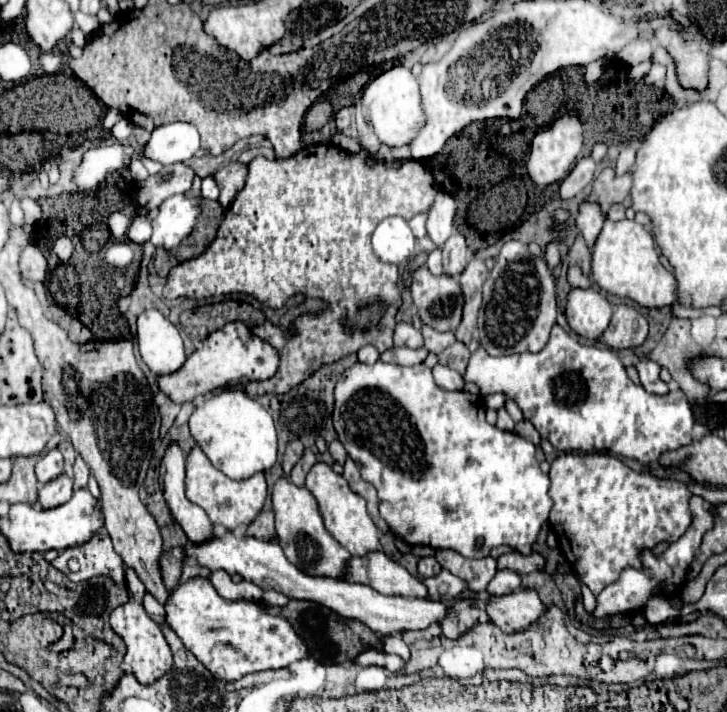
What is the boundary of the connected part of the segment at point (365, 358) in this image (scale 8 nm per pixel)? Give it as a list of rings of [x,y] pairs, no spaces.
[[[366,346],[358,352],[358,360],[364,362],[364,364],[374,364],[374,362],[380,360],[380,352],[374,346]]]

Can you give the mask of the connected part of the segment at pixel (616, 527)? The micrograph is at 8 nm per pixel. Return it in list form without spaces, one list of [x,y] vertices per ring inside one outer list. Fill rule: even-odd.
[[[560,454],[552,462],[550,480],[550,498],[554,502],[550,524],[560,538],[558,550],[568,566],[574,570],[578,582],[588,586],[596,596],[608,584],[616,582],[624,568],[640,568],[642,550],[652,550],[656,544],[662,542],[676,542],[692,524],[692,492],[686,484],[634,472],[612,454]]]

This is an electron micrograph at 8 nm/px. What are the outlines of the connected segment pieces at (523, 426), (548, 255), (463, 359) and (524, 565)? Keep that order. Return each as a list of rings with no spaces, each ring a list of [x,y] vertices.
[[[520,420],[520,422],[516,424],[514,432],[516,432],[516,434],[520,434],[522,438],[530,440],[530,442],[532,442],[532,444],[536,444],[536,448],[538,448],[538,444],[540,444],[540,434],[536,432],[536,428],[534,428],[528,420]]]
[[[556,240],[548,242],[548,246],[544,250],[544,258],[546,258],[546,262],[548,262],[550,268],[554,268],[560,262],[560,248],[558,248],[558,242]]]
[[[454,342],[450,348],[446,348],[444,352],[438,354],[438,362],[440,362],[442,366],[454,368],[454,370],[458,370],[460,374],[464,374],[466,364],[468,364],[468,358],[470,358],[470,350],[468,350],[468,346],[462,344],[462,342]]]
[[[518,550],[502,554],[498,558],[498,568],[508,568],[514,572],[522,572],[522,574],[530,574],[530,572],[540,572],[546,568],[546,560],[542,554],[532,552],[532,554],[522,554]]]

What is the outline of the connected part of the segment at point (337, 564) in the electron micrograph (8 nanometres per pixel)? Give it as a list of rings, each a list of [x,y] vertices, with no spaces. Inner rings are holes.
[[[282,476],[276,480],[272,488],[272,506],[276,514],[276,534],[280,538],[280,546],[286,558],[306,574],[342,578],[342,568],[346,566],[350,552],[344,546],[340,546],[324,528],[318,502],[312,496],[312,492],[306,486],[292,484],[288,476]]]

